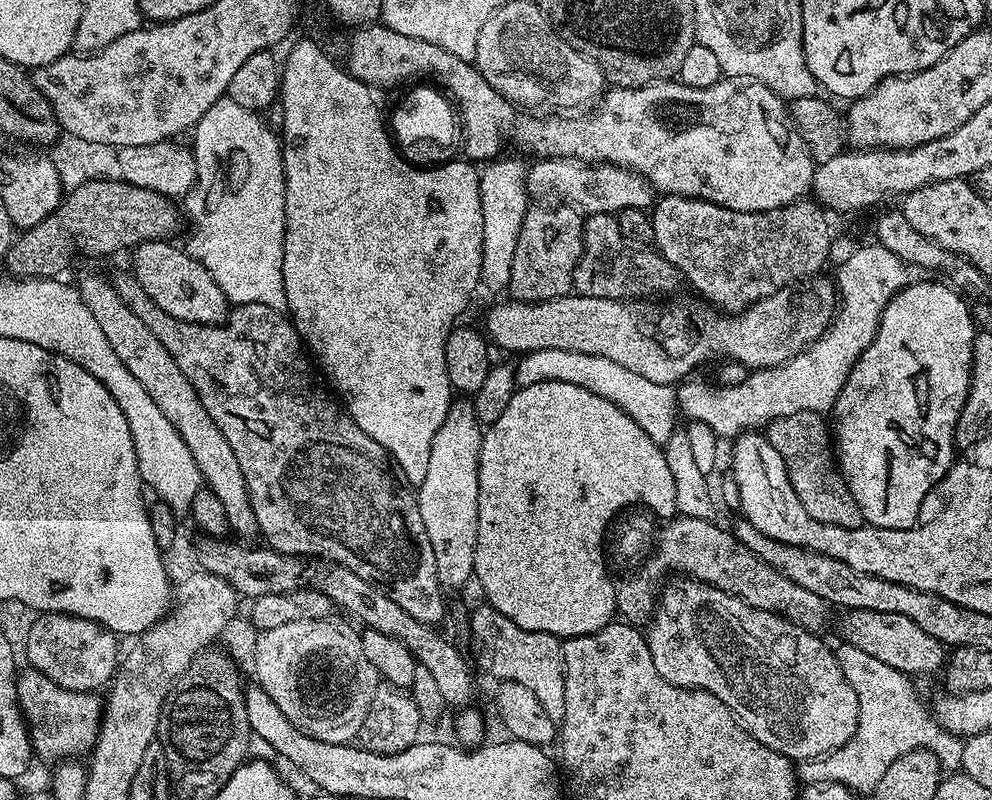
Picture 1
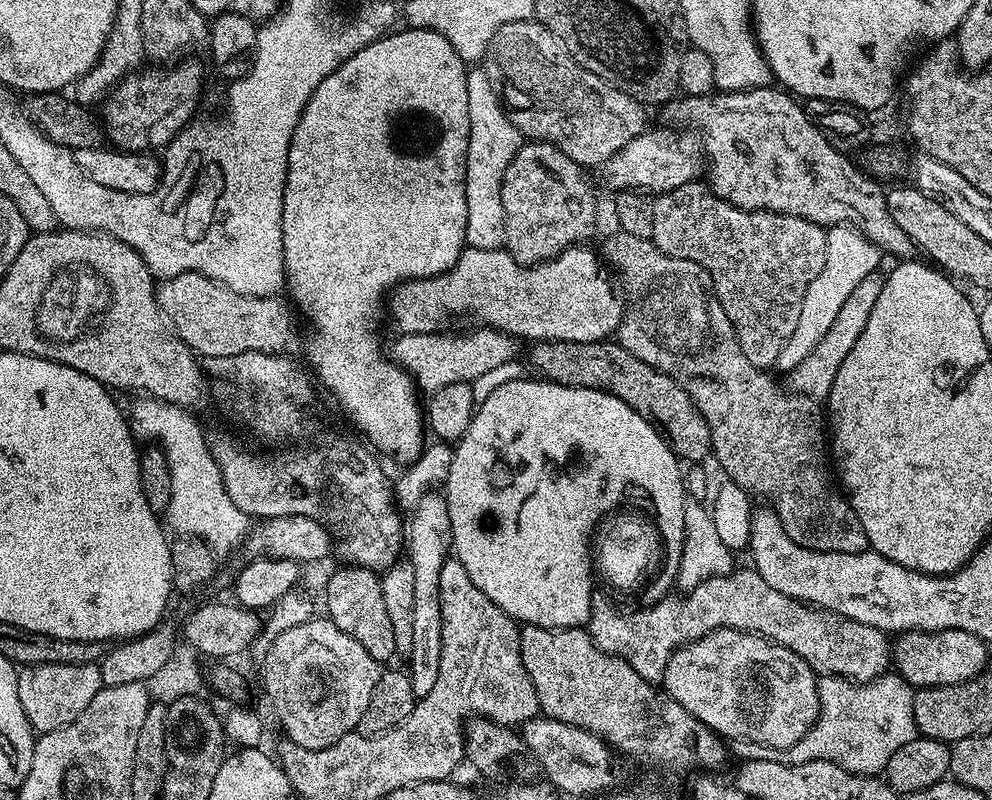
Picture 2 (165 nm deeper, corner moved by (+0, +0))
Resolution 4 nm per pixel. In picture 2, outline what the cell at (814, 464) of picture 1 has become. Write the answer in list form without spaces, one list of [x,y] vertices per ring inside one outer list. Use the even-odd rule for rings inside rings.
[[[619,230],[613,232],[613,236],[608,236],[604,240],[603,263],[613,273],[621,272],[624,275],[624,284],[632,291],[632,296],[636,299],[636,305],[633,308],[631,305],[627,309],[626,319],[622,324],[623,331],[628,331],[632,336],[619,337],[618,343],[626,350],[630,350],[630,354],[634,354],[634,358],[642,358],[642,362],[662,370],[667,376],[673,376],[683,386],[686,394],[690,394],[690,398],[698,406],[702,418],[706,418],[706,422],[710,426],[712,452],[714,457],[716,456],[717,462],[724,467],[726,474],[724,476],[729,481],[744,488],[753,497],[761,496],[764,499],[761,501],[771,508],[776,517],[782,522],[782,530],[786,530],[786,534],[790,534],[790,538],[794,538],[794,542],[798,542],[798,546],[818,550],[819,552],[837,552],[838,554],[858,554],[865,551],[868,548],[866,530],[862,530],[862,522],[858,522],[858,514],[854,514],[851,504],[848,503],[848,497],[838,487],[837,481],[834,479],[833,469],[830,467],[830,448],[826,443],[826,416],[821,405],[809,396],[802,396],[797,392],[785,390],[783,387],[780,389],[768,377],[769,373],[765,369],[755,368],[750,362],[750,358],[746,358],[746,354],[742,354],[742,346],[738,342],[734,326],[730,322],[730,318],[726,318],[726,310],[722,310],[722,302],[718,302],[714,282],[710,278],[710,274],[706,270],[702,270],[702,266],[698,266],[698,262],[690,262],[686,258],[667,256],[662,250],[658,250],[658,246],[652,239],[638,238],[634,234]]]

